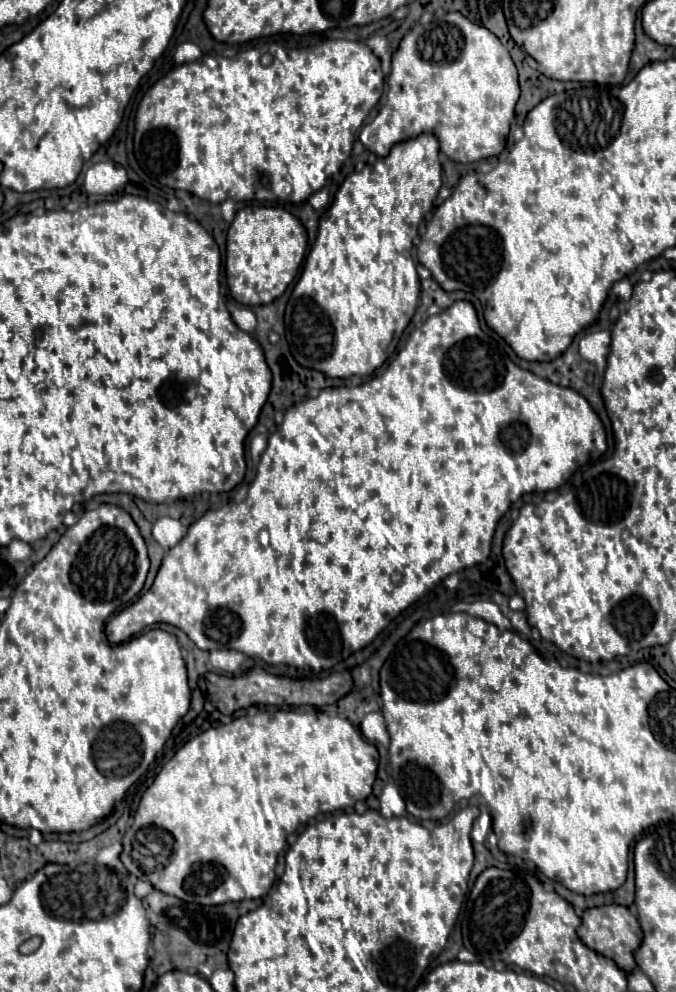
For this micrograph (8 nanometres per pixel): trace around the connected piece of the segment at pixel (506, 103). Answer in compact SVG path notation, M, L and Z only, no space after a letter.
M444 13L444 15L440 15L440 17L430 19L428 23L426 23L426 21L418 21L418 23L400 39L400 45L398 45L398 49L396 49L394 55L392 55L392 71L390 71L390 75L388 75L386 101L382 103L378 115L376 115L370 123L366 123L366 125L362 127L358 139L362 141L362 145L364 145L366 149L370 149L372 153L376 153L378 157L384 157L394 143L406 141L406 139L416 137L416 135L420 135L420 133L432 133L432 135L440 141L440 149L442 149L452 161L458 161L458 163L474 163L474 161L486 159L486 157L494 157L494 155L498 155L498 153L504 149L506 137L508 137L508 129L510 129L510 121L512 121L512 117L514 117L514 105L516 105L518 97L520 97L518 73L516 73L516 67L514 67L514 61L512 61L508 49L500 43L500 39L498 39L494 33L490 33L486 27L468 21L462 13Z

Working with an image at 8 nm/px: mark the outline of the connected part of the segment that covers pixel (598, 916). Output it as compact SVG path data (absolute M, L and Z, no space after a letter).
M602 905L586 909L582 915L582 925L578 927L578 937L594 951L602 953L604 957L610 957L616 961L620 969L630 973L634 969L634 951L638 949L642 941L642 929L638 925L638 919L628 911L624 905Z

